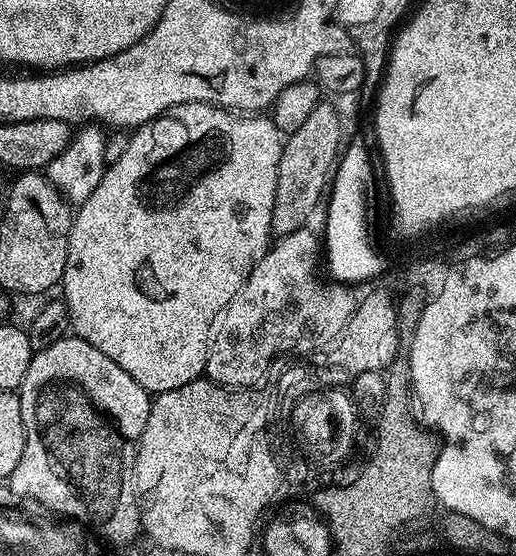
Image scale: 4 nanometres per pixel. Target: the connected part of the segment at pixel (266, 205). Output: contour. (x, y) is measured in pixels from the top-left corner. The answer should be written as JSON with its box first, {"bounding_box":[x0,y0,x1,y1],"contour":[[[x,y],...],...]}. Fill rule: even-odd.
{"bounding_box":[61,103,285,393],"contour":[[[182,103],[174,107],[173,111],[174,114],[170,117],[152,119],[142,127],[134,128],[130,132],[129,145],[125,145],[125,153],[121,153],[121,157],[117,157],[117,161],[103,172],[101,185],[97,185],[97,189],[89,193],[84,203],[78,204],[71,220],[67,260],[61,280],[61,299],[70,315],[70,330],[78,338],[87,339],[89,345],[101,349],[101,353],[105,353],[109,361],[117,361],[117,365],[121,365],[121,369],[125,369],[125,373],[129,373],[129,377],[133,377],[133,381],[137,381],[137,385],[141,385],[149,393],[181,389],[181,385],[189,385],[189,381],[204,374],[199,368],[199,359],[207,359],[209,327],[205,327],[205,331],[191,331],[191,323],[195,323],[195,315],[203,315],[203,311],[221,313],[221,309],[225,309],[225,305],[233,301],[237,289],[245,285],[249,273],[253,273],[253,269],[271,246],[277,169],[285,142],[284,136],[279,134],[274,123],[267,117],[240,117],[224,108],[214,107],[212,103]],[[143,287],[147,287],[151,295],[159,291],[159,295],[179,295],[179,299],[143,299]]]}

